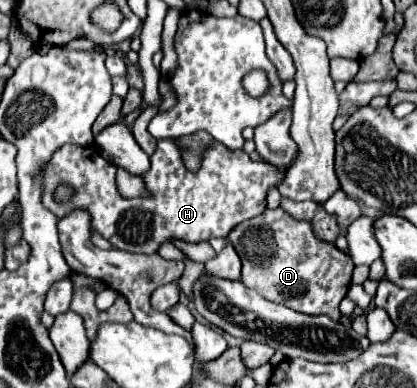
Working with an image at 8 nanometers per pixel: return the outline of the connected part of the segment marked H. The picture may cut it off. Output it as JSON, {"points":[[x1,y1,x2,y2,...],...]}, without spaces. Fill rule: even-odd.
{"points":[[174,138,172,140,160,140,160,144,156,146,156,152,150,156,150,168,142,176,144,186,148,188,150,196,146,196,146,198,122,198,118,188,116,188,116,182,114,182,114,164,104,160,94,146,82,148,82,146,66,144,52,156,52,160,48,162,48,166,44,170,42,202,58,218,66,216,72,208,84,208,92,216,92,228,98,230,110,242,122,242,122,250,128,250,132,254,158,254,158,250,164,242,172,242,172,240,208,242,210,238,228,236,228,232,236,224,240,224,248,218,254,218,254,216,258,216,260,212,266,210,268,186,280,184,282,176,286,174,286,168,276,168,276,166,264,164,264,162,252,162,250,156,244,150,230,152,230,148,224,148,224,144,220,144,216,140,210,142,204,148,202,166,196,172,192,172,184,166,182,154,184,154,184,150,176,144],[60,182,68,182,68,184,74,186,72,200,58,202,56,198,52,198,52,184,60,186]]}

